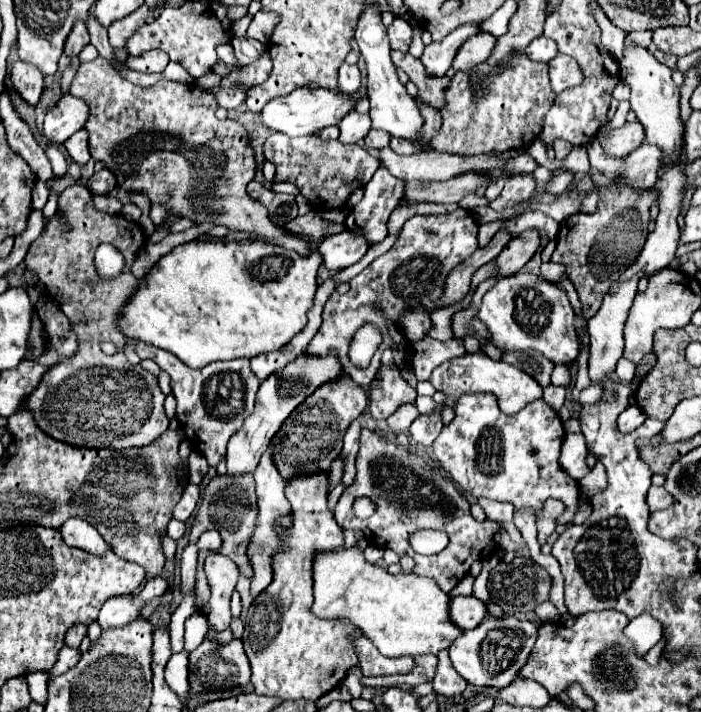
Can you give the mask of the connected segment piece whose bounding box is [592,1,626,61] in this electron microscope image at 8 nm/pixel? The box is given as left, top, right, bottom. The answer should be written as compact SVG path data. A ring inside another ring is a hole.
M596 1L592 5L592 9L594 9L594 17L598 17L598 25L602 29L602 43L620 61L622 59L622 49L624 49L624 37L626 35L620 29L616 29L614 25L610 25L610 19L602 13L602 7L598 7Z

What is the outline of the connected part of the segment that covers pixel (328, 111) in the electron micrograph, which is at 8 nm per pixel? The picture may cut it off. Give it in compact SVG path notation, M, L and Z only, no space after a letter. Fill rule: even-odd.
M296 89L284 97L276 97L260 113L260 121L264 127L284 133L288 137L302 137L302 135L312 135L328 125L338 125L344 115L348 115L354 109L354 103L350 101L350 95L346 93L336 93L328 89Z

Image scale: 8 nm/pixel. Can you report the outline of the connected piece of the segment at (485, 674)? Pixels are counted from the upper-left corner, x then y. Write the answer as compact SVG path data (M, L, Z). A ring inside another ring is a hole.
M514 615L484 619L476 629L464 631L454 645L450 645L450 659L454 669L474 687L508 687L514 681L514 673L526 663L534 637L536 625L532 621L522 621ZM484 651L488 653L488 659L484 657Z

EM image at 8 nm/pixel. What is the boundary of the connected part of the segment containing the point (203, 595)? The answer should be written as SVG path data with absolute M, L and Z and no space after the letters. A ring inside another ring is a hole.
M200 549L198 551L198 569L196 569L196 607L198 611L206 611L206 601L210 597L210 587L206 575L204 575L204 559L210 555L210 551Z

